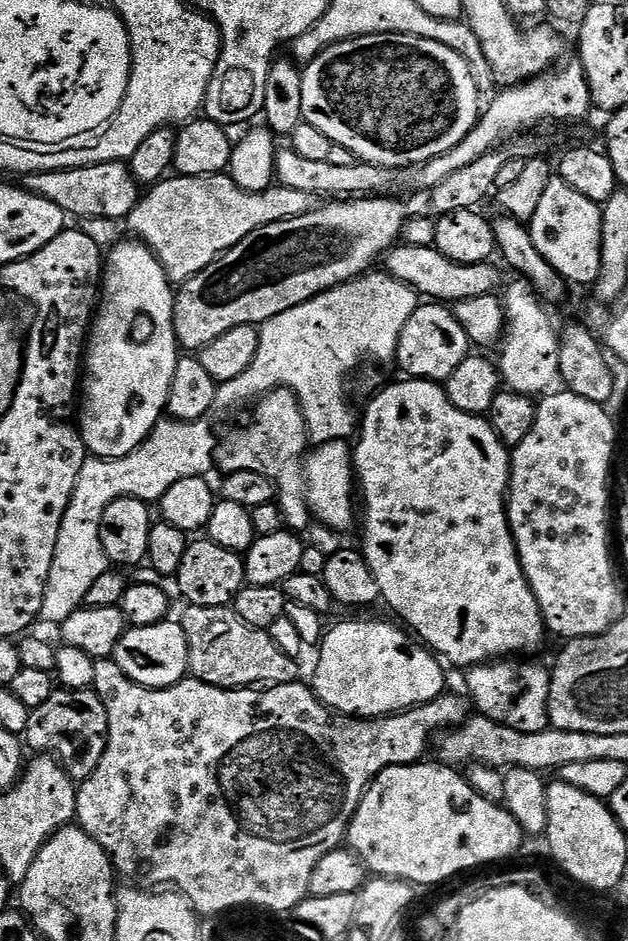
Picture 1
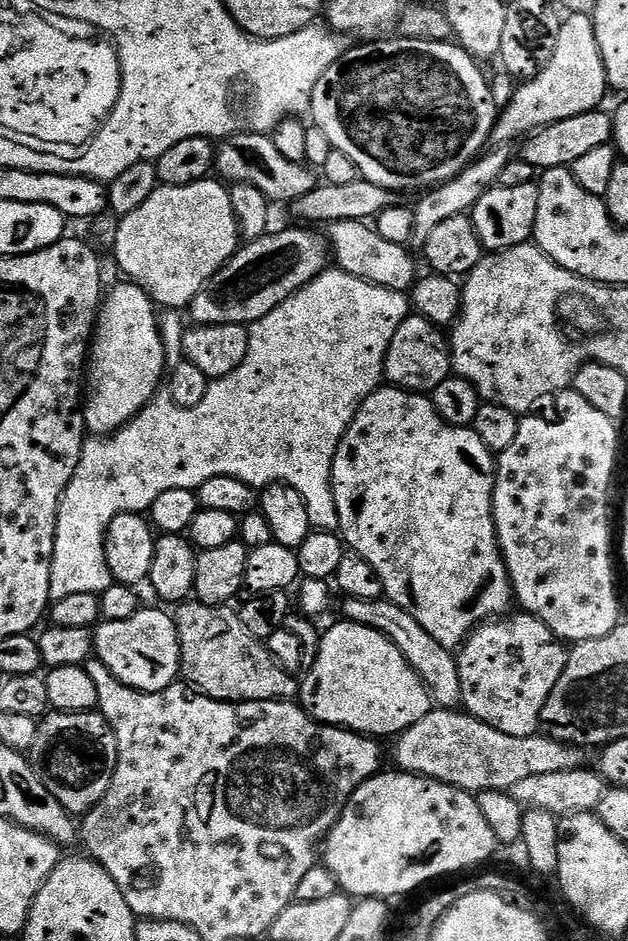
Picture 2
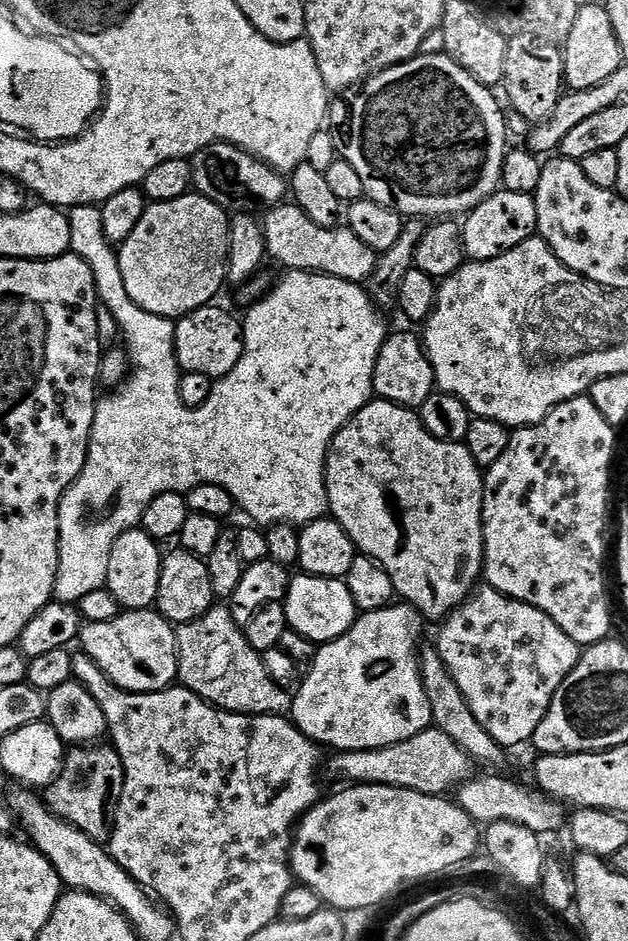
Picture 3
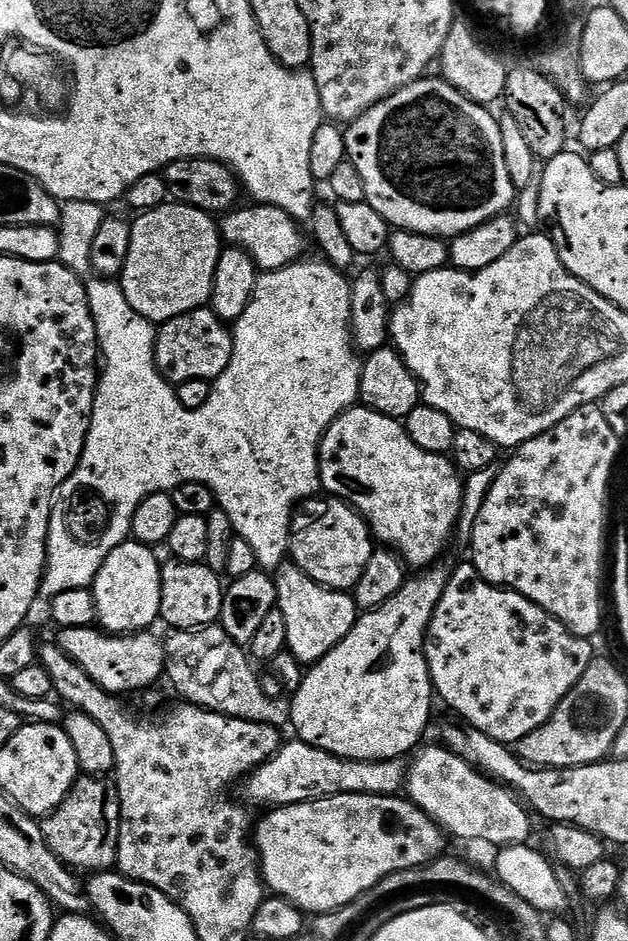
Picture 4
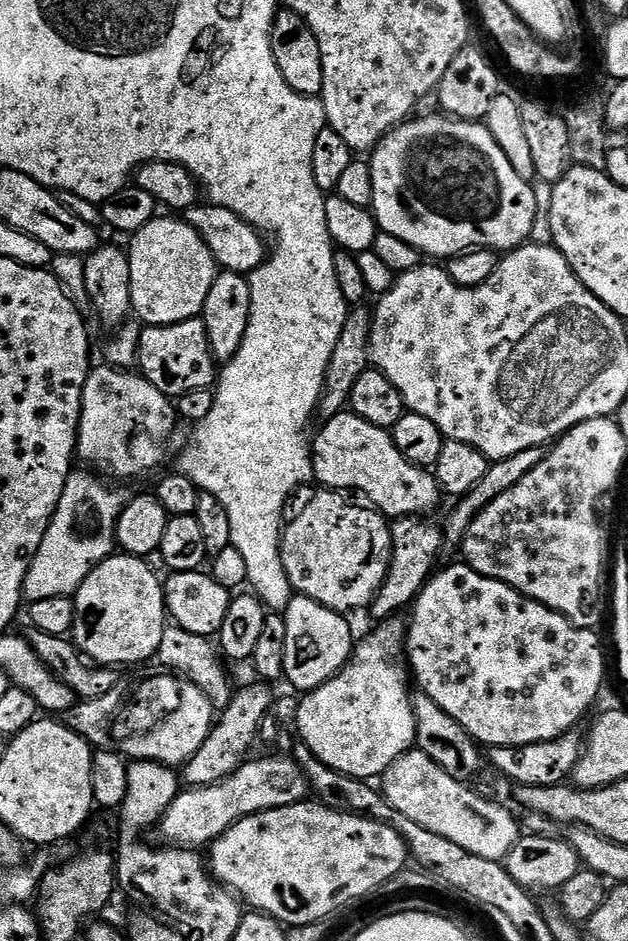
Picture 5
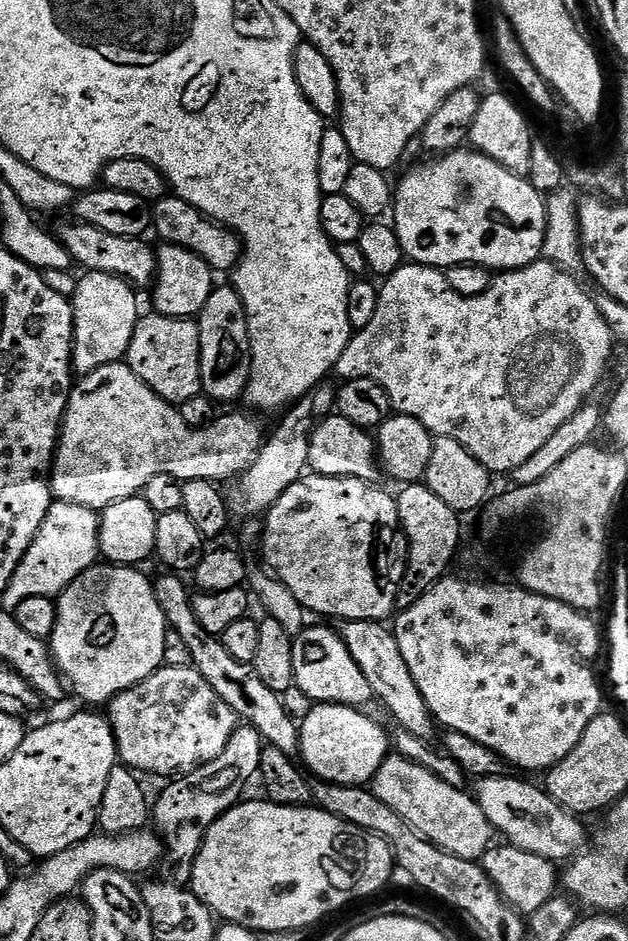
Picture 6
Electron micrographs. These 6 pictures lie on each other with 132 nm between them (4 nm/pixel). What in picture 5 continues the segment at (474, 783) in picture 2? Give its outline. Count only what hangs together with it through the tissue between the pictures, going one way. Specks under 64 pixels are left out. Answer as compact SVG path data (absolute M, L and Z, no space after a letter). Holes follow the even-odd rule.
M291 755L288 756L264 756L261 760L249 759L241 764L237 772L232 773L217 784L205 784L193 787L191 790L182 790L170 802L170 806L160 817L158 831L165 836L167 843L172 846L183 846L185 848L197 849L200 845L211 845L223 832L234 827L242 818L250 814L265 812L271 808L281 808L307 801L310 796L310 781L304 769L296 763Z

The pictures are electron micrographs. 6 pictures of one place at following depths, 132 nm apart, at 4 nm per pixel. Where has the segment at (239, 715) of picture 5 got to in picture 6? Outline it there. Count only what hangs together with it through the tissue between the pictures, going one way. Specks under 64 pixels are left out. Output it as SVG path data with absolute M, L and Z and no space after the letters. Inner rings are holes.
M238 726L226 742L226 748L214 762L206 762L202 767L187 772L185 776L173 779L160 792L156 804L151 809L150 816L155 822L155 831L162 837L166 849L166 860L172 864L190 866L195 862L200 852L200 844L208 833L208 827L219 818L223 812L229 812L235 804L241 803L245 795L244 787L251 780L257 779L260 770L260 755L266 747L258 730L251 726Z

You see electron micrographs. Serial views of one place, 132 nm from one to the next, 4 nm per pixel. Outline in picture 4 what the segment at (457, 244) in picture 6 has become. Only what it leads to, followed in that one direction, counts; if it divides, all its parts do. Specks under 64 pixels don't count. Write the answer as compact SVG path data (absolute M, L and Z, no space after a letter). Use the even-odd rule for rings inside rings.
M428 74L419 80L410 82L410 86L402 86L402 90L390 94L390 98L378 102L373 108L366 110L366 114L351 121L344 128L344 141L348 151L347 159L351 160L354 166L358 166L358 174L362 174L368 204L374 206L374 210L378 210L382 218L386 218L389 226L402 232L417 232L427 236L451 238L474 230L482 226L482 222L492 220L495 216L505 215L515 205L518 189L514 186L514 182L510 182L510 174L506 171L506 154L502 154L502 130L499 119L495 115L492 117L488 113L491 111L485 105L475 104L469 96L459 92L448 80L439 75L436 75L437 77L432 75Z

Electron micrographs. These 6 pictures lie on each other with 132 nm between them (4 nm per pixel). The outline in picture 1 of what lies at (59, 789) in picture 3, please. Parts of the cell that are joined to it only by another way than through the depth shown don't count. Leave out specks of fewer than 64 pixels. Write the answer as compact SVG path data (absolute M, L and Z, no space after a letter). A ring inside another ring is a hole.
M61 687L50 699L30 711L30 722L26 726L23 739L36 754L53 756L59 760L68 777L82 782L98 770L98 762L102 762L102 754L108 741L108 719L106 706L97 698L95 691Z

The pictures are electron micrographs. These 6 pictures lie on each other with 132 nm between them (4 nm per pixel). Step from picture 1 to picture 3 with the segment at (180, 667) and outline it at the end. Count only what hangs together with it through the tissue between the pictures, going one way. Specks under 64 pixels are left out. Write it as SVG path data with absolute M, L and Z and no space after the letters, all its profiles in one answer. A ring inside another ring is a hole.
M138 608L135 610L121 611L120 615L110 618L110 622L94 622L93 624L85 623L80 629L79 647L85 654L93 660L101 670L106 674L106 678L110 678L110 682L114 682L122 690L127 692L160 692L163 688L173 687L174 681L177 679L176 674L176 628L166 617L152 608Z

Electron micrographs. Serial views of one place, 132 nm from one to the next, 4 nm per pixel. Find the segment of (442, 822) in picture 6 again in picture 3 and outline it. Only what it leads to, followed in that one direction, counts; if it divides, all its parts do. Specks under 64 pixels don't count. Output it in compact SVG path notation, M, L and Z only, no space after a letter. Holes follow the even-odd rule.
M488 774L492 776L476 776L464 781L459 785L458 803L470 818L487 826L494 823L495 820L509 820L525 824L530 830L538 834L544 832L556 832L565 827L566 811L565 805L561 801L555 800L550 796L545 796L539 790L533 790L531 787L523 788L520 784L515 784L512 780L507 780L504 774Z

